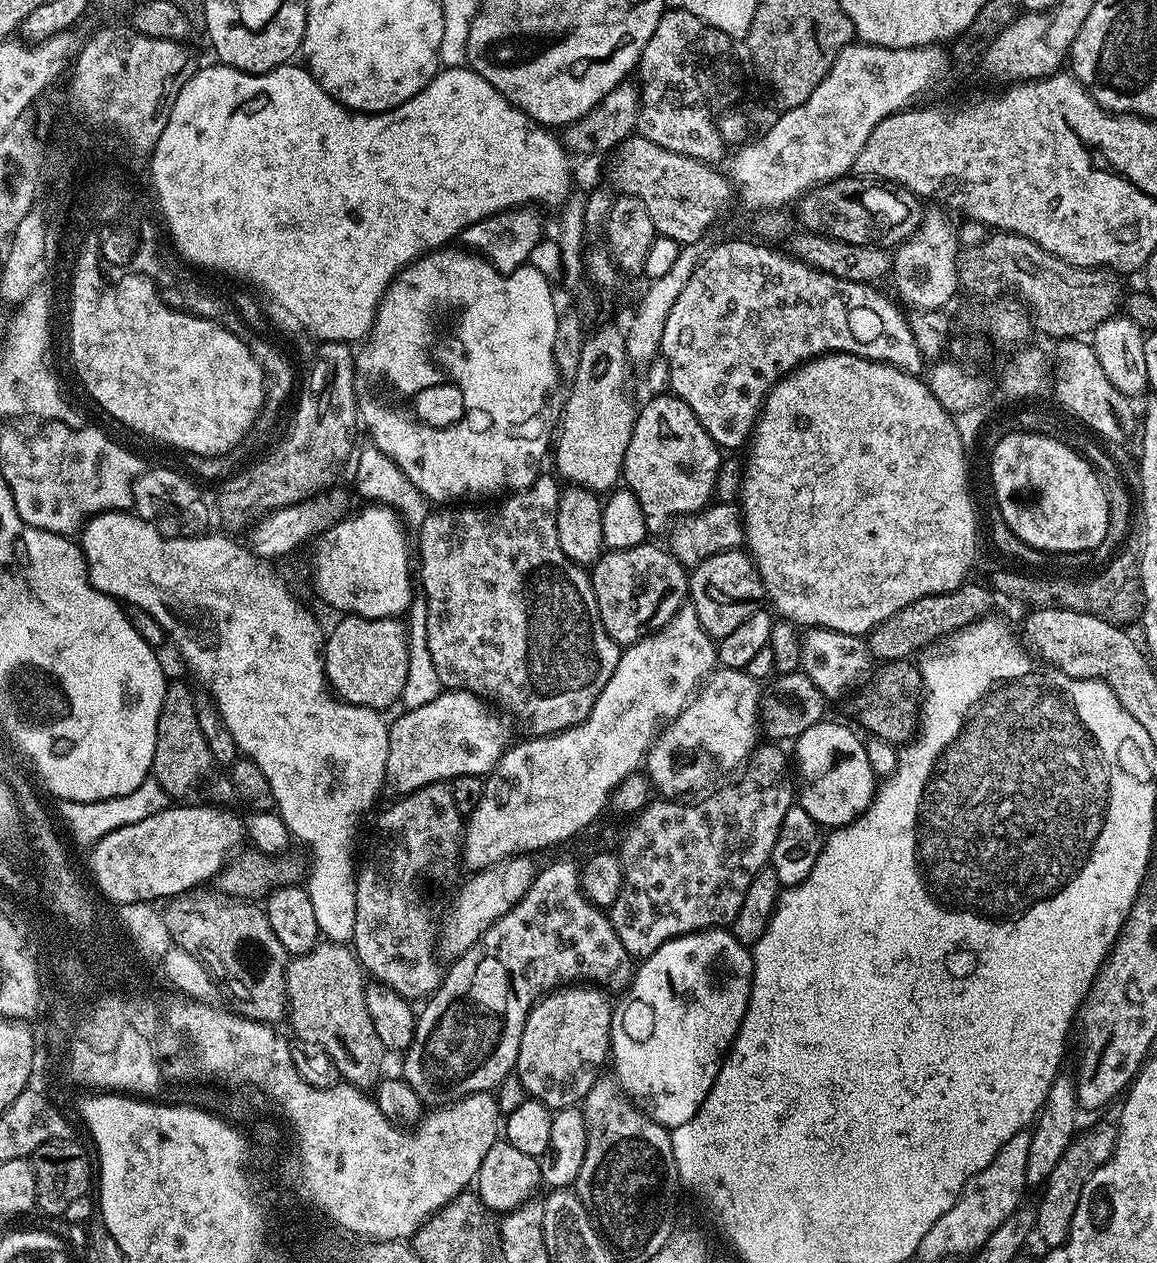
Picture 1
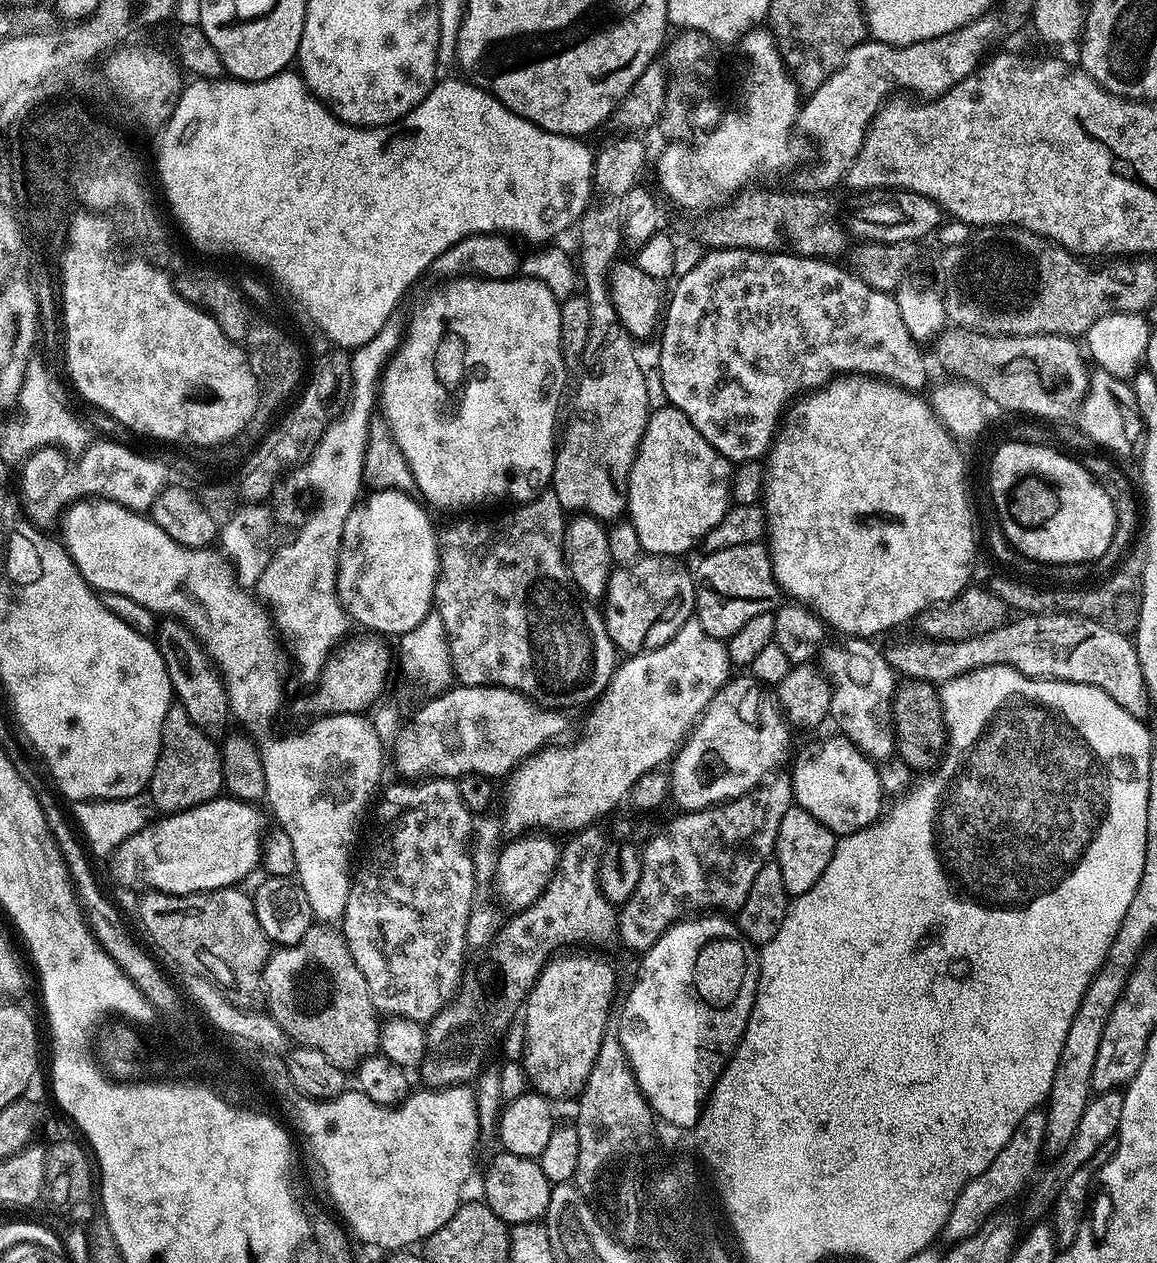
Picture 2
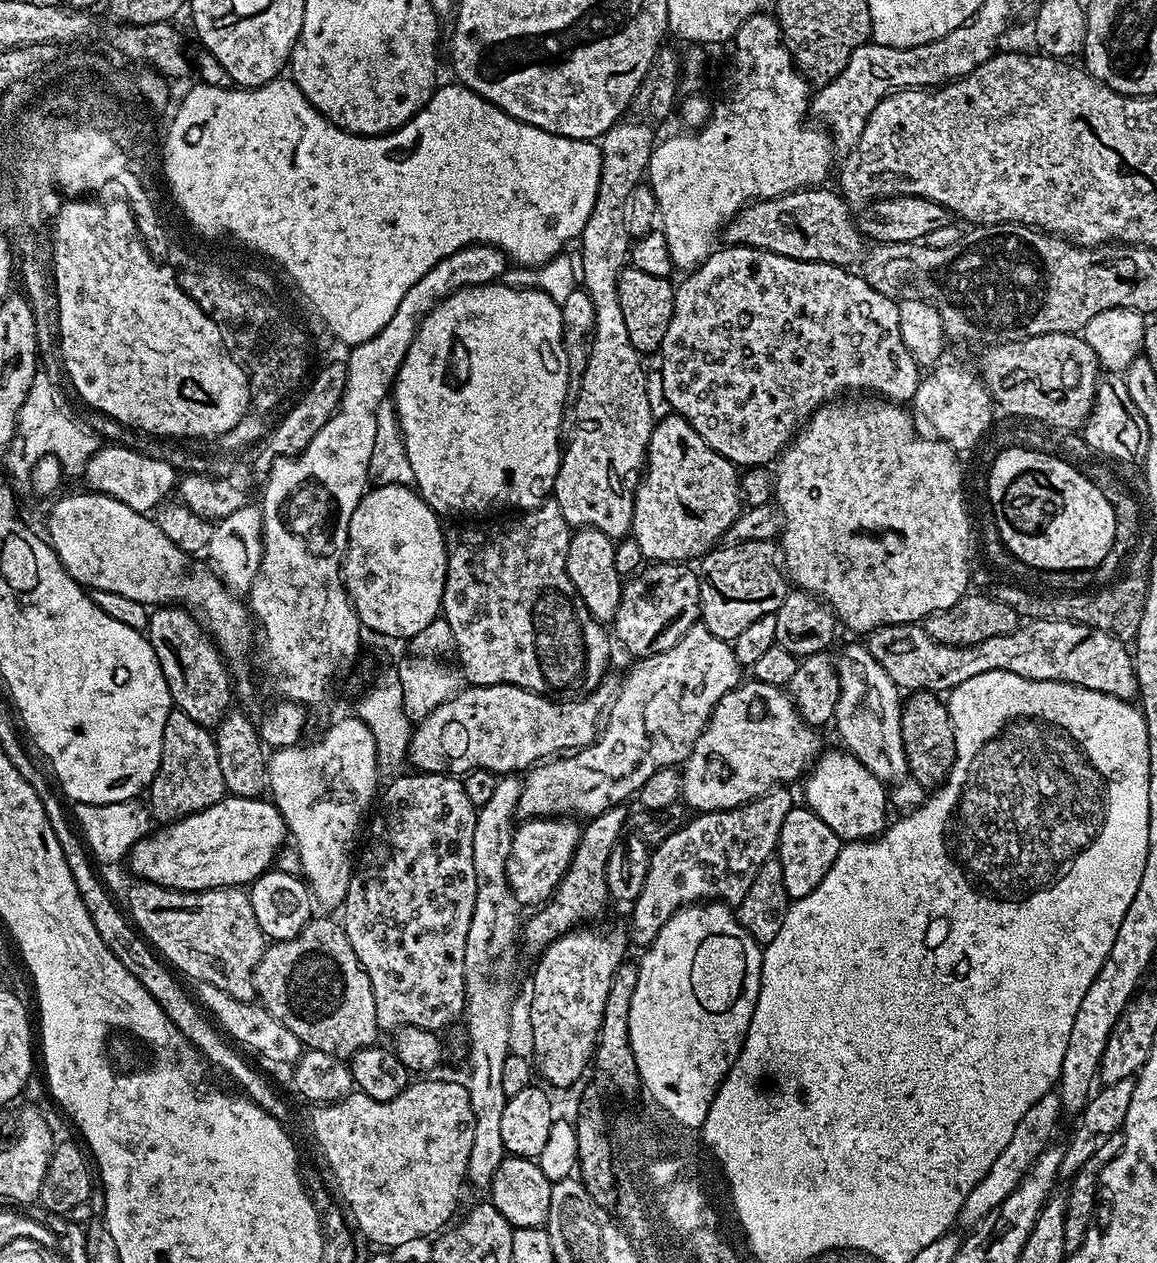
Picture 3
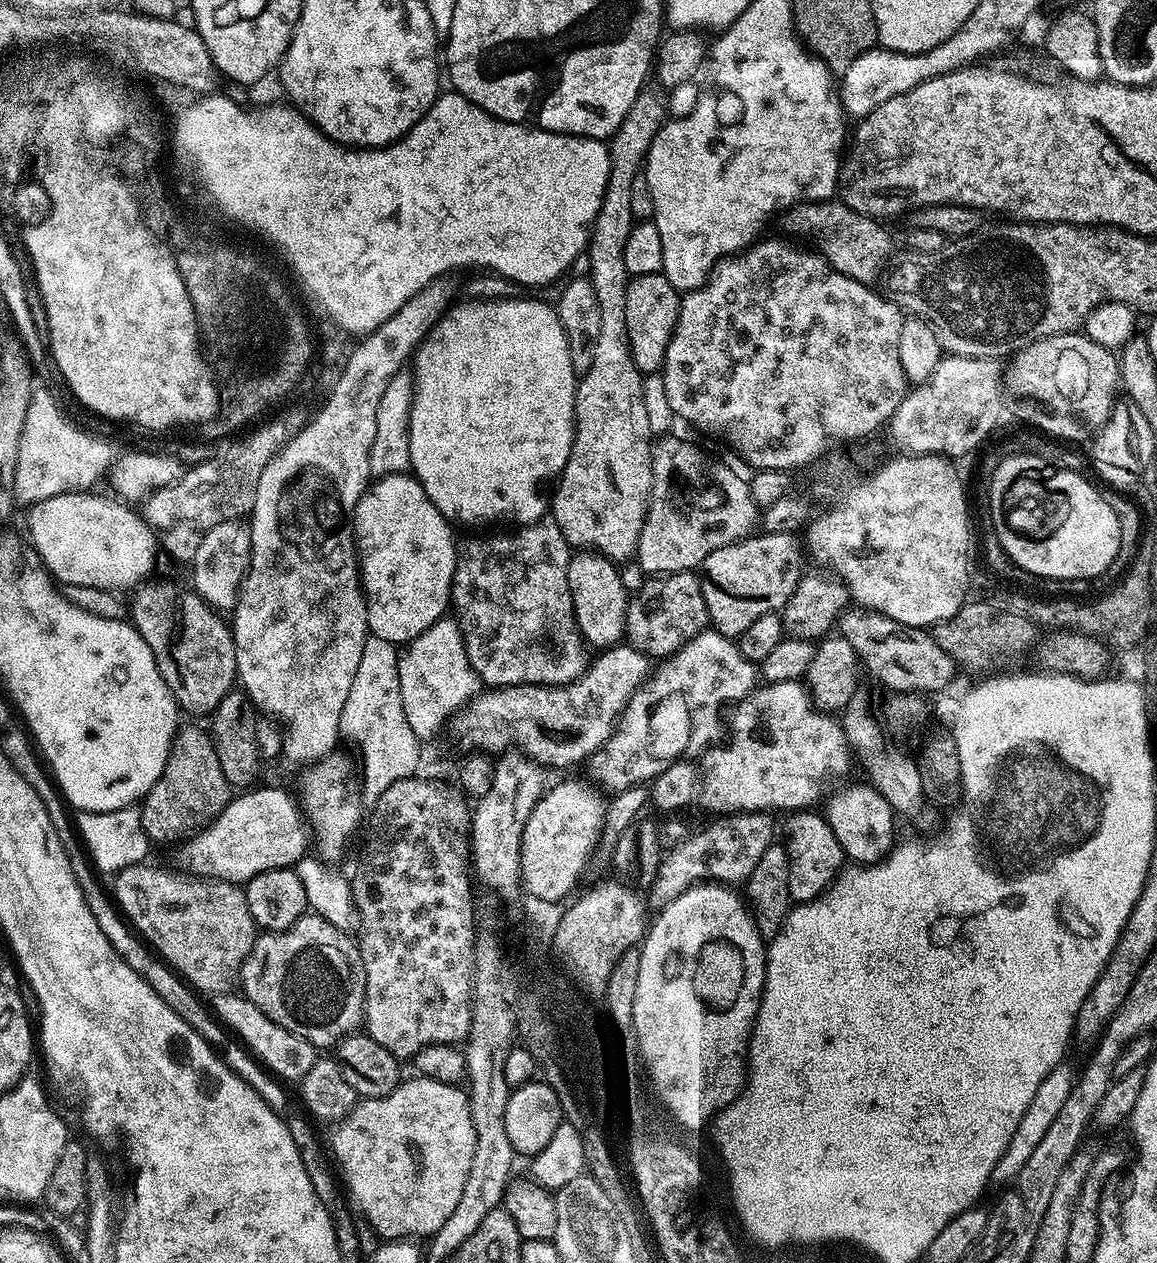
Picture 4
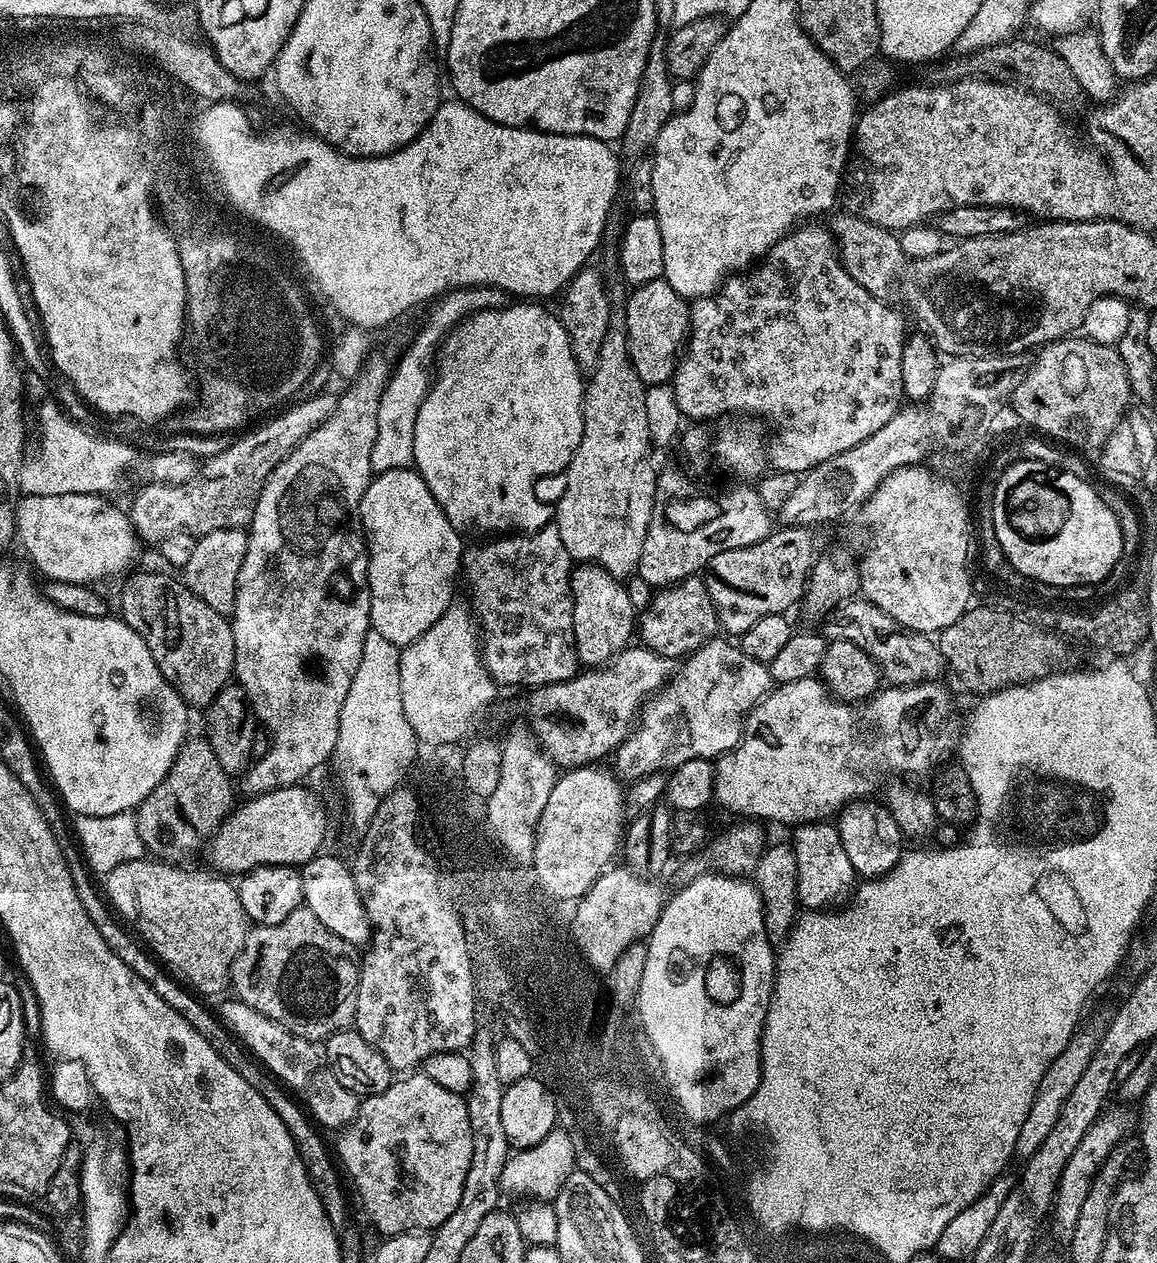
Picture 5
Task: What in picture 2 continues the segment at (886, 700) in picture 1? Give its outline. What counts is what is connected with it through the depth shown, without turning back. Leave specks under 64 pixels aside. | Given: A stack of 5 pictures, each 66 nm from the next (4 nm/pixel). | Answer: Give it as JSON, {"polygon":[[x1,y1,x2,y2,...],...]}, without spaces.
{"polygon":[[905,679,897,683,890,701,890,727,894,737,894,748,899,759,908,763,913,770,933,769,946,748,944,711,937,685,926,680]]}

